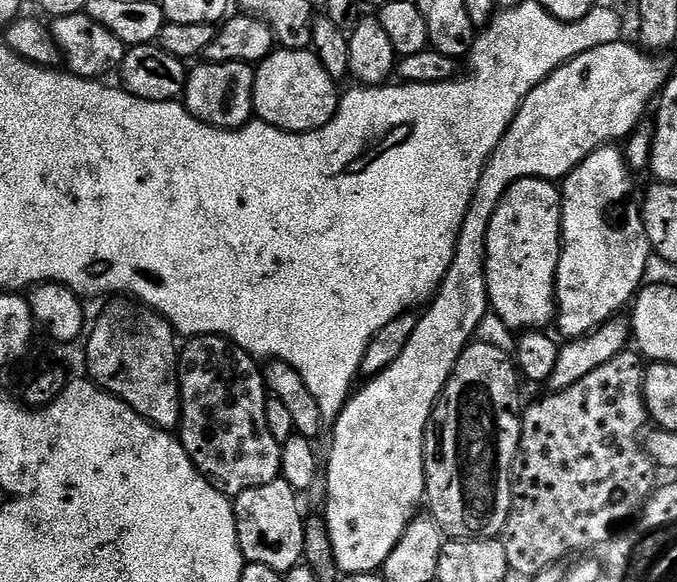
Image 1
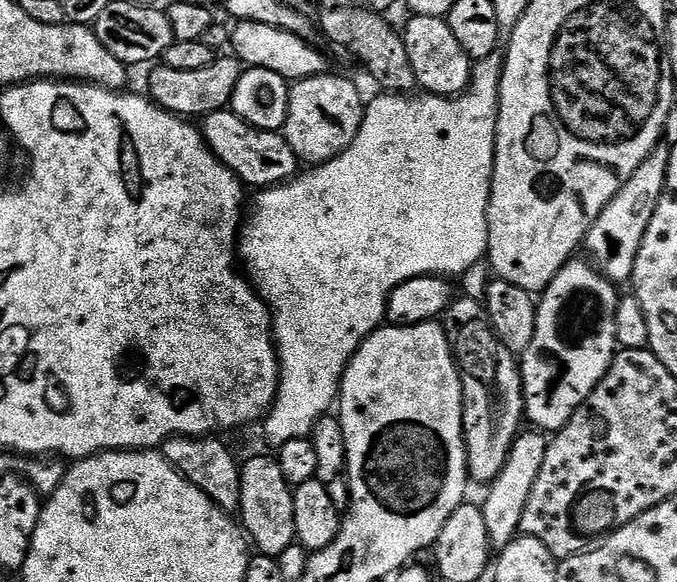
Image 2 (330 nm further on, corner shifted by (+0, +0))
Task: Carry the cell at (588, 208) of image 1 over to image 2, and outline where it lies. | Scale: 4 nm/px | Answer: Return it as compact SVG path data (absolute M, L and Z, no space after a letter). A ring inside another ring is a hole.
M573 258L565 264L562 270L558 270L556 277L549 282L548 287L544 289L538 300L536 309L536 329L534 330L534 342L530 342L530 346L522 353L522 359L519 361L520 379L524 381L524 415L527 423L533 429L539 430L545 434L555 434L566 426L566 422L570 422L570 418L578 410L578 406L582 406L582 402L586 402L586 398L590 398L590 394L594 390L594 386L598 386L598 382L602 382L602 378L606 374L606 370L612 365L612 358L617 351L616 342L616 306L618 303L618 288L612 281L606 279L604 275L598 271L587 259Z

